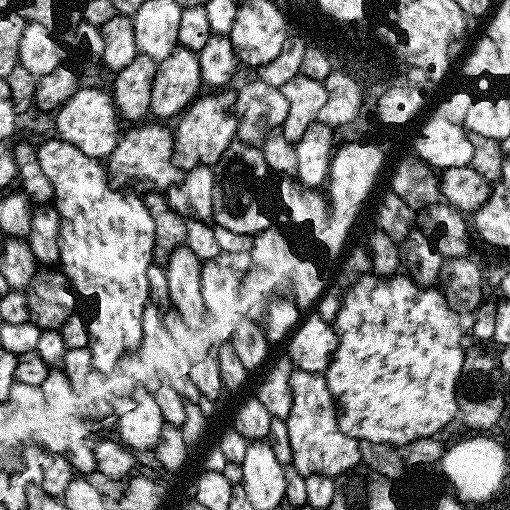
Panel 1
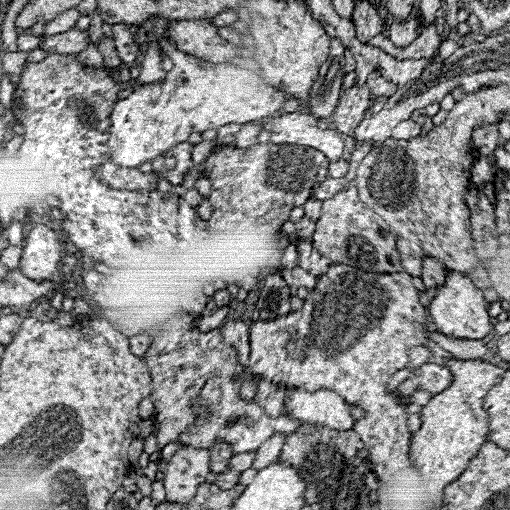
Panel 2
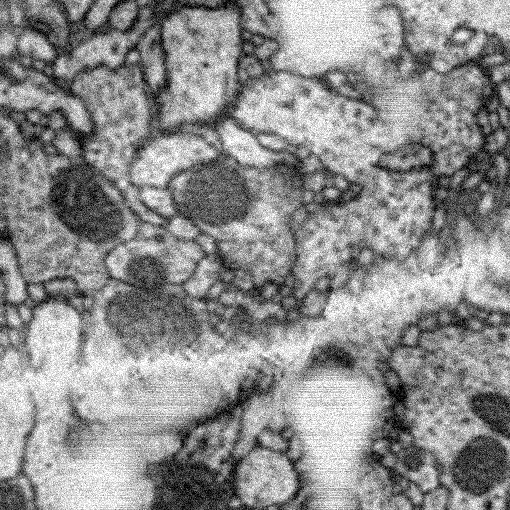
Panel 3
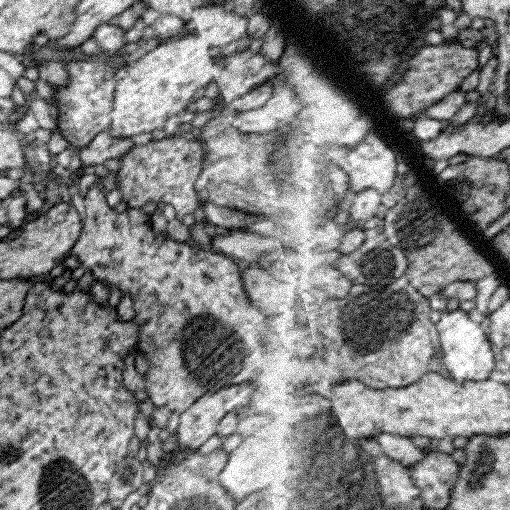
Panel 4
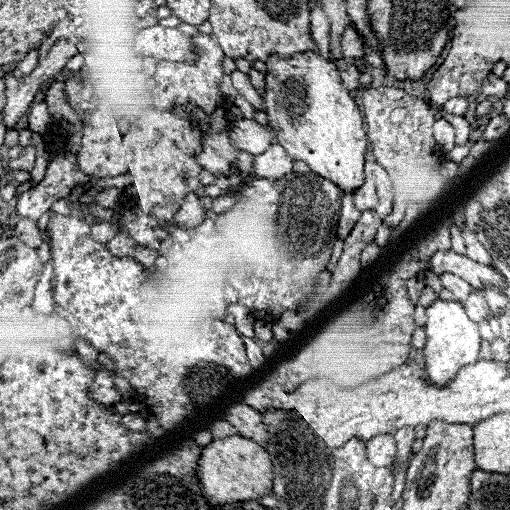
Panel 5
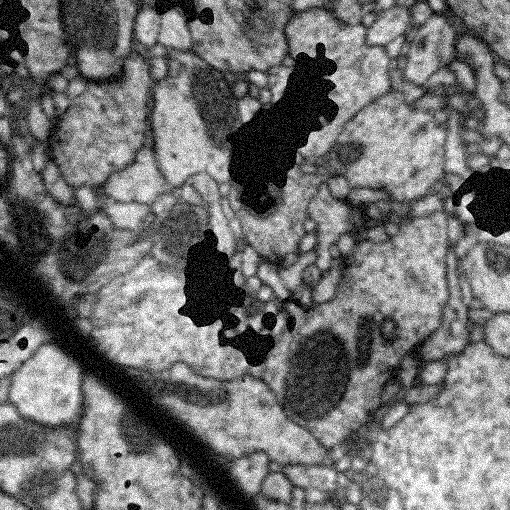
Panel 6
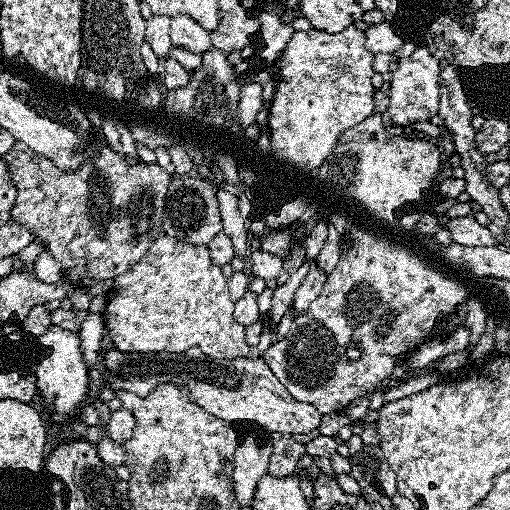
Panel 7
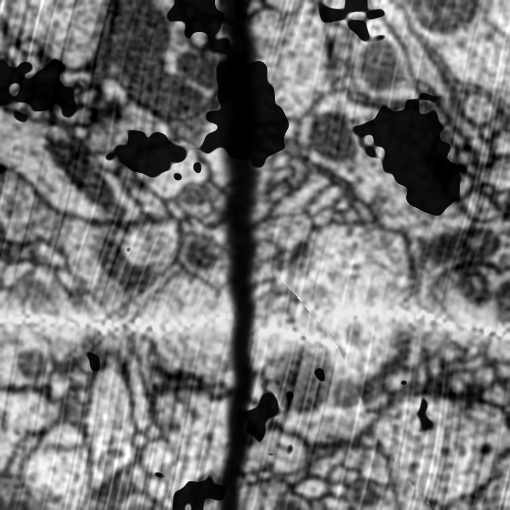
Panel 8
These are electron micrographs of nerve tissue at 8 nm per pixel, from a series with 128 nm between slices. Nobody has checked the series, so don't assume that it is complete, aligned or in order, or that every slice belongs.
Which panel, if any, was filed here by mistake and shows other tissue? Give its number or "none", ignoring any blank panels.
1

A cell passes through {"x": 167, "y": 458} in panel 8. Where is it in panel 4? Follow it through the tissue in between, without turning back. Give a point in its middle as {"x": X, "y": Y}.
{"x": 401, "y": 450}

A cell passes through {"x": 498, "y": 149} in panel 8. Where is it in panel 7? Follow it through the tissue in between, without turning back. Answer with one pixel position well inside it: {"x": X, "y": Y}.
{"x": 500, "y": 172}

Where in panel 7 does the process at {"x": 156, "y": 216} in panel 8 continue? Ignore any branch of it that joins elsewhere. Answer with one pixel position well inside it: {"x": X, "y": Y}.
{"x": 117, "y": 134}

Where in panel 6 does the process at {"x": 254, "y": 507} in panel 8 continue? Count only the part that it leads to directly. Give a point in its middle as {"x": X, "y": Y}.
{"x": 277, "y": 486}

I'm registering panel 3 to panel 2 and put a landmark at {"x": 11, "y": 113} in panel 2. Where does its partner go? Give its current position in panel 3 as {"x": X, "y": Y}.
{"x": 500, "y": 101}

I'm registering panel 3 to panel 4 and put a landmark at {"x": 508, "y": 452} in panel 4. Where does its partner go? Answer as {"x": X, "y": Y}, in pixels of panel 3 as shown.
{"x": 51, "y": 444}

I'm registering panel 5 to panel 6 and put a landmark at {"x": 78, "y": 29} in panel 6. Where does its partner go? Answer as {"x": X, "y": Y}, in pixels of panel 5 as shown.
{"x": 429, "y": 55}

